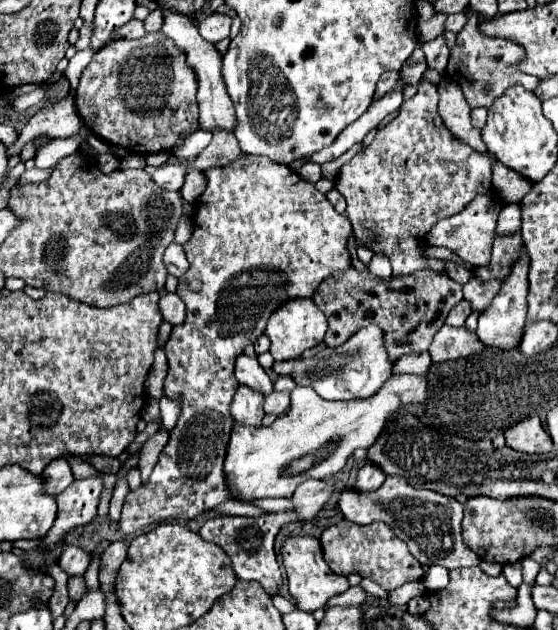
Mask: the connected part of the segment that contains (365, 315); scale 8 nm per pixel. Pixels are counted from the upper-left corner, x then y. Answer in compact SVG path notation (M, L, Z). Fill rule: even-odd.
M348 268L322 280L312 294L312 300L328 318L328 332L324 336L326 346L340 346L362 326L376 324L384 332L388 360L398 362L408 352L428 350L434 334L444 326L448 310L462 300L462 286L448 278L448 274L432 268L390 278L376 278L368 270L360 272L356 268ZM336 286L344 286L344 292Z

